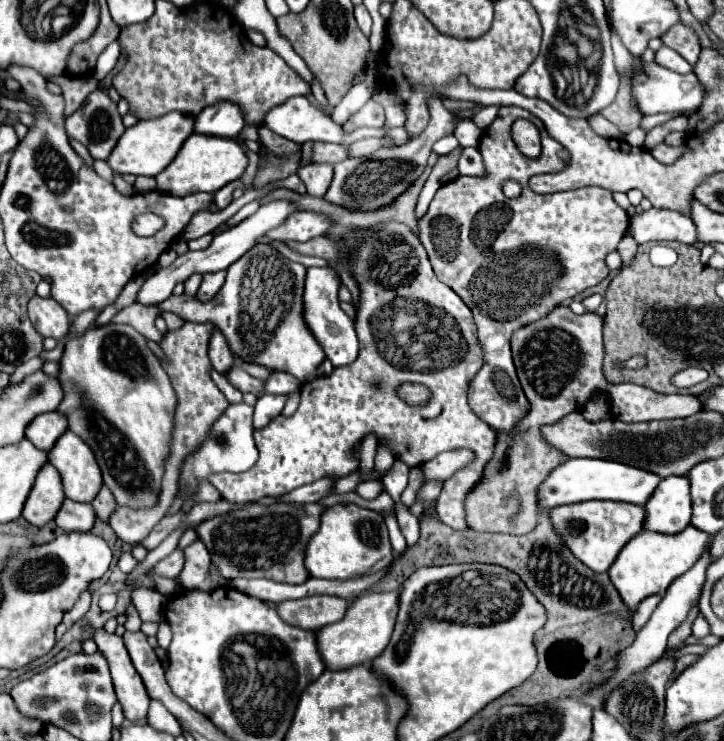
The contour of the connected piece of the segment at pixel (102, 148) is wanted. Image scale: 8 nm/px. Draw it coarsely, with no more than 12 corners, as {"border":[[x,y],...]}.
{"border":[[107,92],[67,116],[67,136],[105,160],[125,132]]}

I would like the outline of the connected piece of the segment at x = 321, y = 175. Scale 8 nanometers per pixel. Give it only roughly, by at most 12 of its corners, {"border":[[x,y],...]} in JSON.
{"border":[[331,164],[297,170],[307,192],[323,196],[333,180]]}

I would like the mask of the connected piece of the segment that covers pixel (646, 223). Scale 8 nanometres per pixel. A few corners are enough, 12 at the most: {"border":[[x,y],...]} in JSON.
{"border":[[649,208],[631,218],[631,236],[697,244],[693,220]]}

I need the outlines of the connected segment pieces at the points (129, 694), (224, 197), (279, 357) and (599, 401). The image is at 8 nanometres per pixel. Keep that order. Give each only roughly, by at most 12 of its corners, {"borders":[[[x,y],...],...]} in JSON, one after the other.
{"borders":[[[95,632],[129,722],[147,718],[149,694],[123,640]],[[235,180],[215,194],[219,208],[231,204],[231,194],[235,188],[243,190],[243,182]],[[255,244],[213,300],[131,304],[111,323],[147,340],[173,312],[211,320],[243,362],[317,378],[301,320],[305,266]],[[595,394],[583,408],[591,422],[609,418],[605,394]]]}

